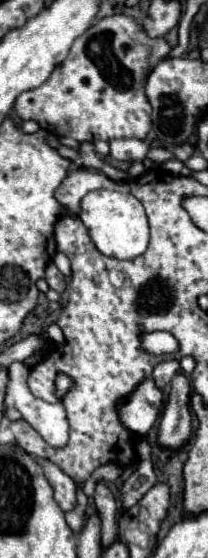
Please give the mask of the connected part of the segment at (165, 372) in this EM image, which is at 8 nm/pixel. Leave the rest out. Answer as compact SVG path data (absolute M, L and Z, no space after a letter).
M163 361L163 363L159 363L159 365L153 369L151 379L155 381L155 385L157 385L159 389L163 389L165 385L171 383L171 379L173 379L173 375L175 375L177 371L179 371L179 361Z

